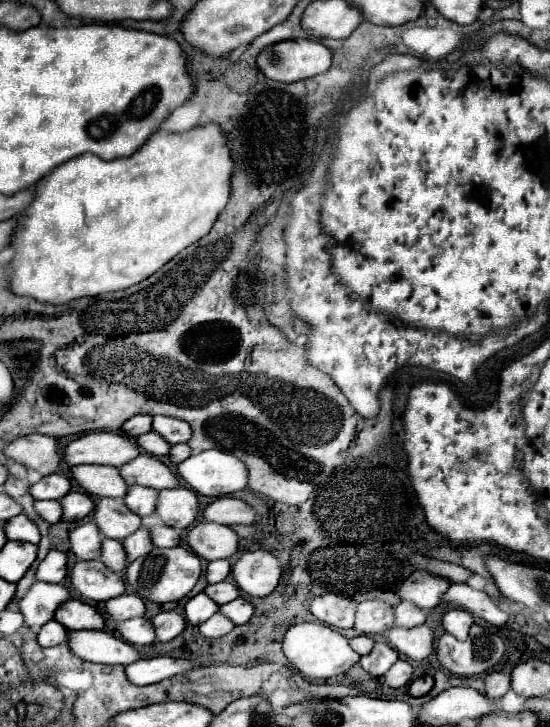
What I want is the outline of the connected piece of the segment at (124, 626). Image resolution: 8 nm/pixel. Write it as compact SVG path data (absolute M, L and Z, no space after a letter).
M132 618L118 624L118 632L122 634L122 640L128 644L154 644L156 632L148 618Z

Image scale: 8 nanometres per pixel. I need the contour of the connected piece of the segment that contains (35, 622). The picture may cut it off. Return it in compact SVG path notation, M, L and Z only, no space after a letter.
M36 582L28 590L28 594L20 600L20 612L24 614L26 626L38 628L50 622L60 604L68 600L70 600L70 590L64 584Z

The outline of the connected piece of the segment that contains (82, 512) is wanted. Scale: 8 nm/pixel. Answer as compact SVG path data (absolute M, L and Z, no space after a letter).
M70 492L60 502L62 502L62 508L64 508L62 520L66 520L66 522L84 520L94 510L94 500L86 492Z

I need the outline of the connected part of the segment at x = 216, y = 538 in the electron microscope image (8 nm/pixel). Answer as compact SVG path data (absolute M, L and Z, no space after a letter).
M200 522L186 536L190 548L204 560L230 558L238 552L238 534L230 526Z

